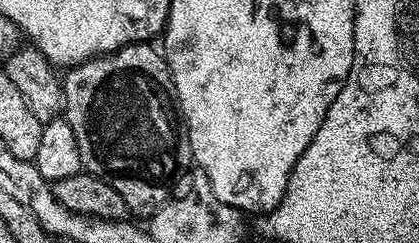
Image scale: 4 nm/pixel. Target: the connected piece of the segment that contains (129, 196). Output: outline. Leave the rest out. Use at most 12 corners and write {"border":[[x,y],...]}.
{"border":[[150,42],[62,76],[82,170],[132,216],[193,163]]}

